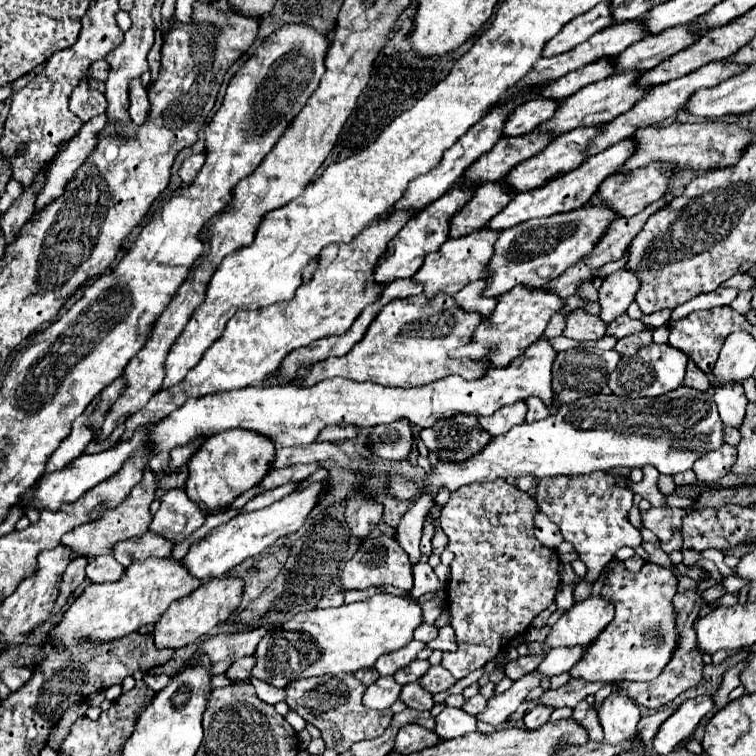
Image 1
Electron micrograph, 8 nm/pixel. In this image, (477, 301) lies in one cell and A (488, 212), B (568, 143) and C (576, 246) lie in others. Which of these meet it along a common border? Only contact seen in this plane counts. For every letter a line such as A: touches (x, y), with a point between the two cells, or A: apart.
A: apart
B: apart
C: touches (484, 290)

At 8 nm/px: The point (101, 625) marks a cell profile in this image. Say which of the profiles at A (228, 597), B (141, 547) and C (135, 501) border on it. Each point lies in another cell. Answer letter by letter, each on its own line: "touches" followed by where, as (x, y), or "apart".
A: touches (176, 600)
B: touches (146, 559)
C: apart

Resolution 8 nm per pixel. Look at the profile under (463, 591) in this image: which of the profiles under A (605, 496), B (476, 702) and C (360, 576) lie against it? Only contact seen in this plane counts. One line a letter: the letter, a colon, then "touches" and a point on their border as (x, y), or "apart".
A: touches (536, 503)
B: apart
C: apart

